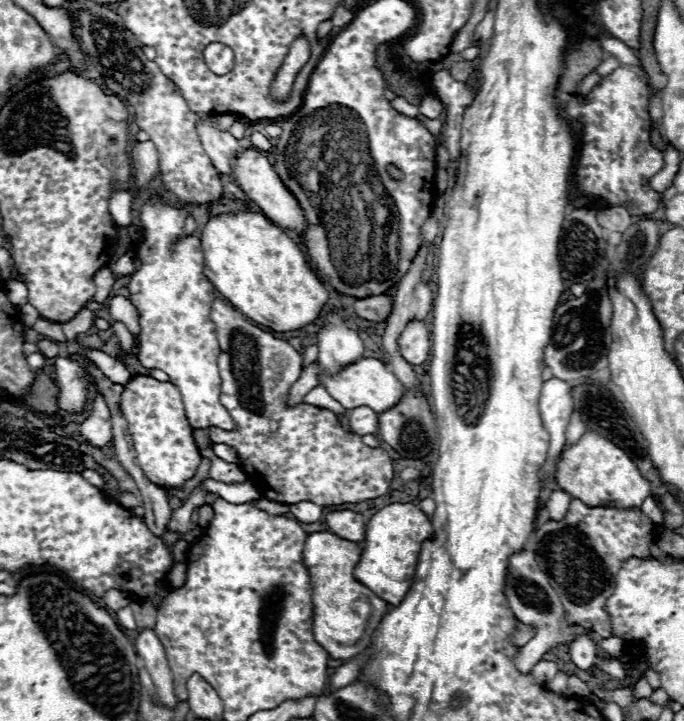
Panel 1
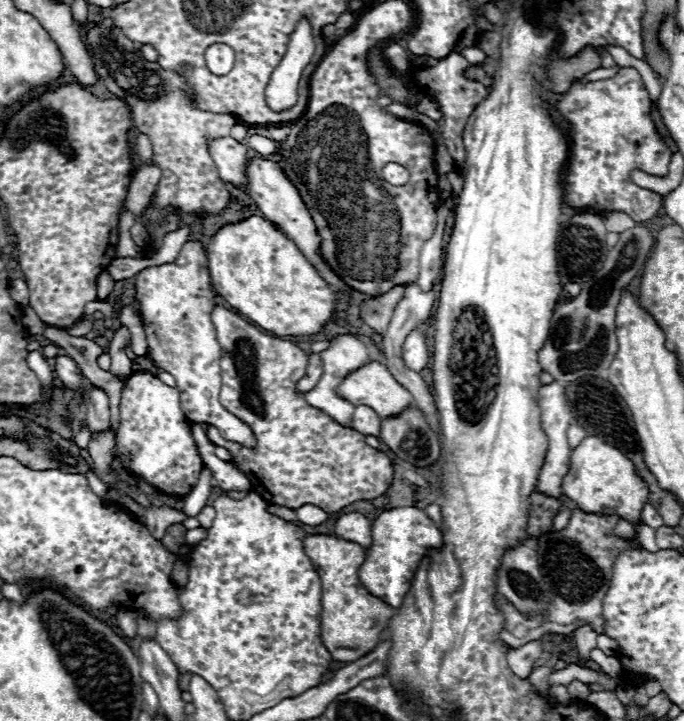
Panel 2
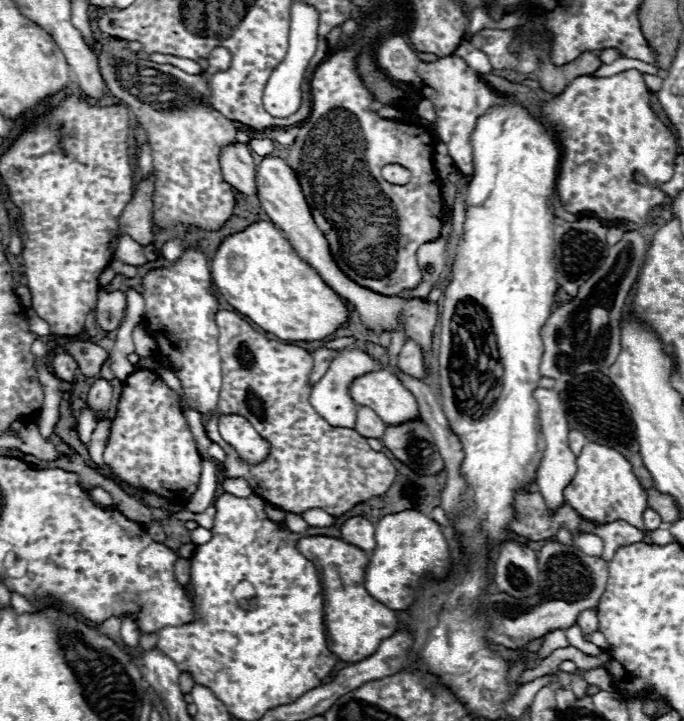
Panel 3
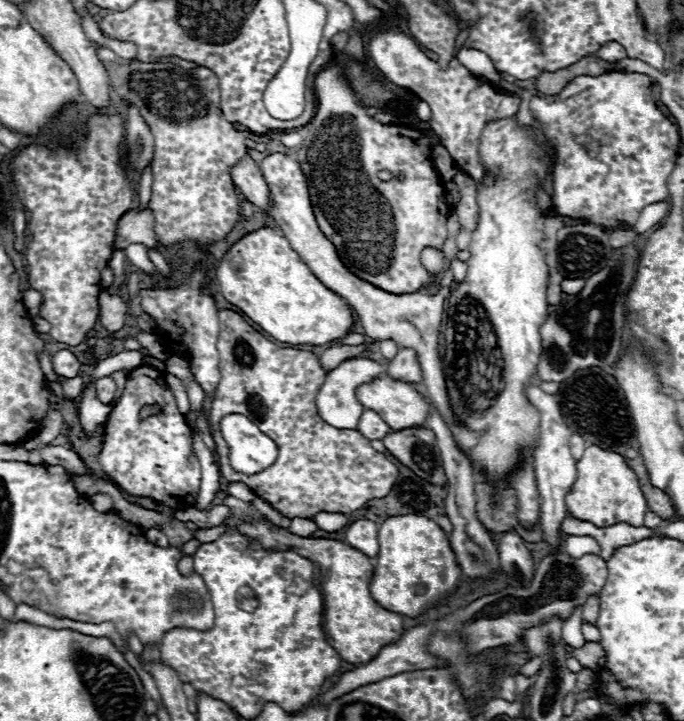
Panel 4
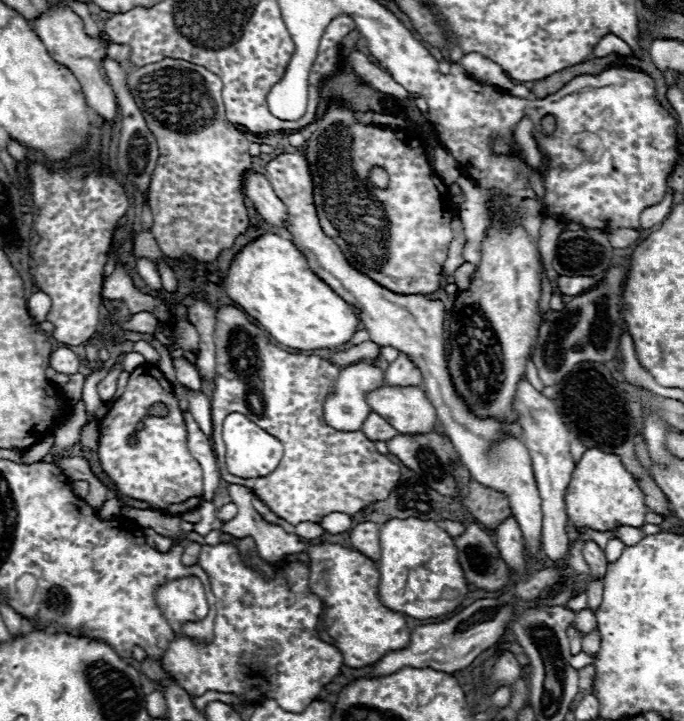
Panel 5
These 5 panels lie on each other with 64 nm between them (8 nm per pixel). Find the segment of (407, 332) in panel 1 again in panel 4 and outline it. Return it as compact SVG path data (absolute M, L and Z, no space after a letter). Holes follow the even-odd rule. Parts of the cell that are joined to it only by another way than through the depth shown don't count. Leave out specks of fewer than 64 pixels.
M404 348L404 358L390 360L390 366L386 372L392 378L402 380L402 382L422 382L422 368L412 348Z

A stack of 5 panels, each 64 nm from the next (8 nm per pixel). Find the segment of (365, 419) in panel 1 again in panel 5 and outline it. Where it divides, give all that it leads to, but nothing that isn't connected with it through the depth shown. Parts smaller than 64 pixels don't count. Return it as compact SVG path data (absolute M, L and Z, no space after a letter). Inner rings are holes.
M370 412L362 424L362 432L368 440L390 440L392 436L396 436L398 432L376 412Z

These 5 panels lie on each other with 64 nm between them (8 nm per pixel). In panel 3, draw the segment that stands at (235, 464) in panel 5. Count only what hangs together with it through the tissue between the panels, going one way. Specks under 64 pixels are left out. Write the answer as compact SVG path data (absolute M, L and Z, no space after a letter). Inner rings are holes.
M222 414L218 422L218 430L220 430L220 436L230 446L234 446L240 454L248 454L248 456L242 456L244 460L260 462L268 456L268 450L270 450L268 442L262 440L262 436L258 436L254 426L242 416Z

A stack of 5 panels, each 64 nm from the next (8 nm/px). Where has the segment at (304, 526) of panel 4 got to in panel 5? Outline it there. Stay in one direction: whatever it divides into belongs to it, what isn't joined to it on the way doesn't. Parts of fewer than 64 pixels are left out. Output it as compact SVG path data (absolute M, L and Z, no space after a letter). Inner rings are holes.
M300 522L300 524L294 526L294 530L296 530L298 536L302 536L302 538L306 538L306 540L314 540L314 538L318 538L320 534L324 534L322 526L320 526L320 524L314 524L314 522Z

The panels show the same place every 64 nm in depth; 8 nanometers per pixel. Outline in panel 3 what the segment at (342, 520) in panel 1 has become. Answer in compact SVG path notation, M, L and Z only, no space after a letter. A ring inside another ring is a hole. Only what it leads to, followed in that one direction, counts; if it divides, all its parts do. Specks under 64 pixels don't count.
M352 516L340 526L342 540L362 548L364 552L372 552L376 546L374 540L374 524L362 516Z

